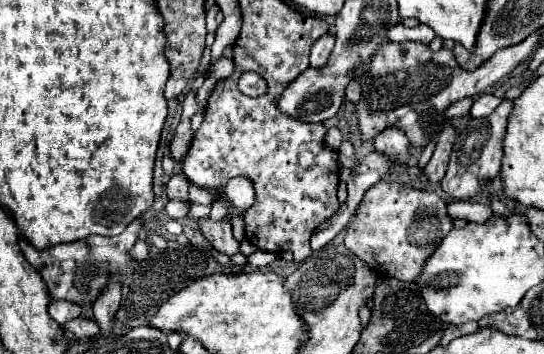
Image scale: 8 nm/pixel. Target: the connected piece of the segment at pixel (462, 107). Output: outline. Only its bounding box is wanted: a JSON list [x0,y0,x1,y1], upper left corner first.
[446,97,473,119]

